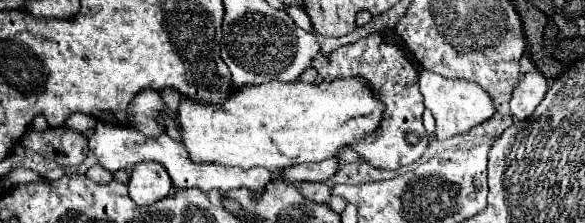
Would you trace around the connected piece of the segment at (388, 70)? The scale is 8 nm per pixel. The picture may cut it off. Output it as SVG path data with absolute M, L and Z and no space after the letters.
M372 33L354 45L338 47L334 53L328 55L326 65L316 69L318 79L316 83L336 81L336 79L362 79L374 93L374 97L384 105L382 121L378 129L350 145L362 161L370 163L376 169L400 169L404 165L416 163L428 147L428 133L422 125L424 113L424 97L418 89L418 71L408 61L406 53L398 45L390 45L382 39L380 33Z

